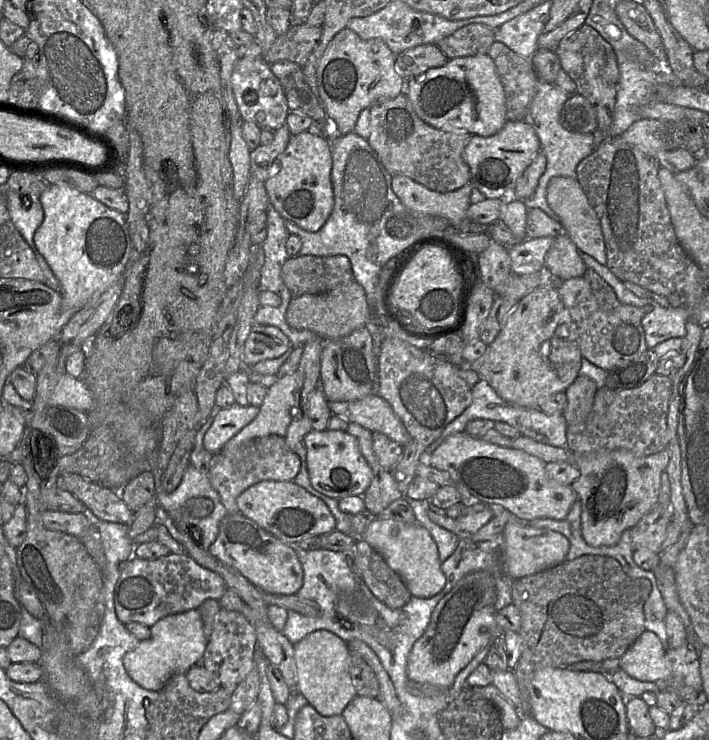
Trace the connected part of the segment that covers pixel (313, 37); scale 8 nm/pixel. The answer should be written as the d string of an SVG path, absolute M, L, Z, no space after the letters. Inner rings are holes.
M293 23L286 33L278 36L271 47L262 53L262 58L268 64L288 60L302 67L319 44L321 36L322 26Z

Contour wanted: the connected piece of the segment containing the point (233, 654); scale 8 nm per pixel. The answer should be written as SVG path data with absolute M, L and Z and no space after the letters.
M220 608L215 616L212 633L207 639L201 664L220 680L221 688L233 693L254 667L257 648L255 627L242 612Z

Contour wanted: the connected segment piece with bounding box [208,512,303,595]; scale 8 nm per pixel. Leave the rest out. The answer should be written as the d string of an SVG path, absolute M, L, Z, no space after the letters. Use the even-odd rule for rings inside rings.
M240 512L228 513L220 521L218 536L208 551L239 571L261 592L291 595L303 584L303 569L294 545L281 541Z

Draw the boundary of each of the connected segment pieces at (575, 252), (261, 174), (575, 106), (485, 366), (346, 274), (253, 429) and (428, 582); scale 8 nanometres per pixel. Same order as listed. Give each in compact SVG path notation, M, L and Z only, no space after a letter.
M564 233L553 238L545 256L545 266L561 281L581 277L586 266L579 255L579 250Z
M285 124L275 130L271 143L259 145L250 151L251 174L265 182L277 172L280 155L284 152L292 134Z
M570 95L560 113L562 126L574 133L594 133L598 128L598 119L591 103L582 95Z
M537 288L518 301L507 316L496 338L487 346L485 353L473 362L464 359L459 369L474 371L480 379L485 380L506 402L536 408L547 398L565 390L579 375L582 355L574 338L574 325L569 311L564 306L558 290L554 288Z
M344 255L289 257L282 266L281 277L292 298L305 294L322 294L339 284L354 281L351 263Z
M295 373L279 376L269 388L257 416L232 437L222 450L234 450L241 444L258 437L278 435L284 437L291 422L296 389Z
M376 517L360 539L367 542L404 581L412 596L430 598L445 586L438 549L429 531L419 523L408 524L392 518Z

